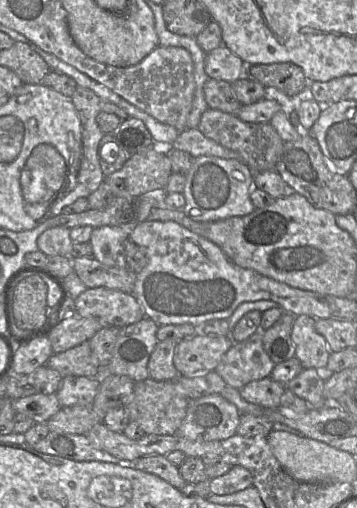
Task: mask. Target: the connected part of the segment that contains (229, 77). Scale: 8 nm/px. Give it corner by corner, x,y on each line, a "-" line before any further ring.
225,45
206,54
204,69
210,78
233,83
247,76
247,65

